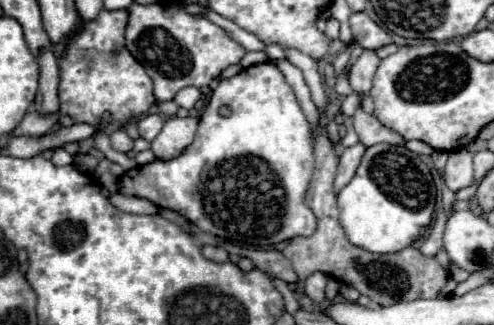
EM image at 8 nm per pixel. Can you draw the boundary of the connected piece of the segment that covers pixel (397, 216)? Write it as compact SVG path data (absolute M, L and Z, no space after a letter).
M381 142L365 150L353 180L339 192L337 204L349 242L377 254L399 252L427 232L435 210L435 184L431 170L417 154L405 146Z

